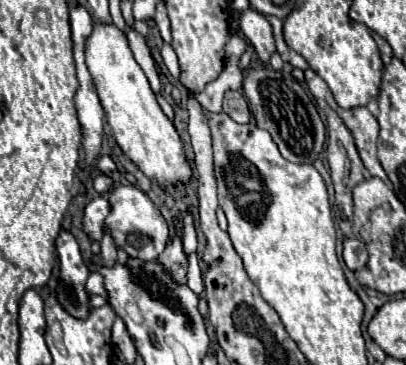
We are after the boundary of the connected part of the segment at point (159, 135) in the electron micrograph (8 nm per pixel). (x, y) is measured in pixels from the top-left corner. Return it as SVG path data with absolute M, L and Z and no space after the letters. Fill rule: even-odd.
M93 18L93 32L85 40L85 64L93 76L107 122L123 154L161 188L171 188L175 182L189 182L191 168L185 160L181 138L159 108L147 76L133 58L125 32L115 24L103 24Z

